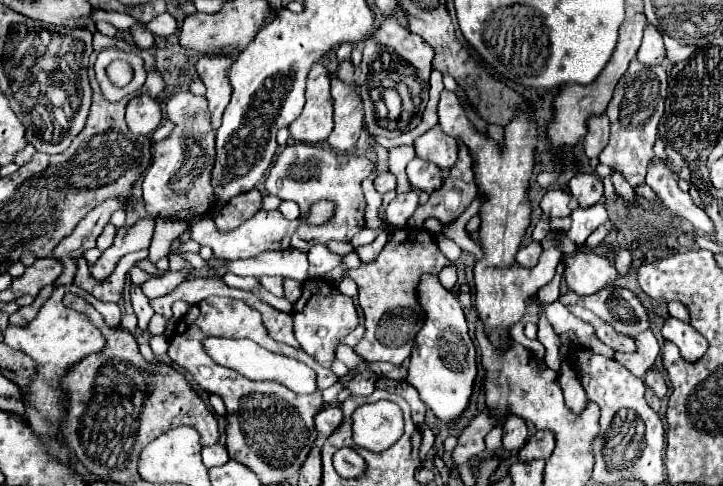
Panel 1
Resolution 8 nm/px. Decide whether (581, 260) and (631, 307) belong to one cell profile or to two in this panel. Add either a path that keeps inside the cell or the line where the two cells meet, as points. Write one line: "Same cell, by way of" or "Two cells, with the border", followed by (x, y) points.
Two cells, with the border (570, 290), (574, 291), (574, 293), (586, 296), (589, 294), (597, 293), (598, 291), (601, 291), (604, 287), (607, 287), (608, 285), (613, 286)

